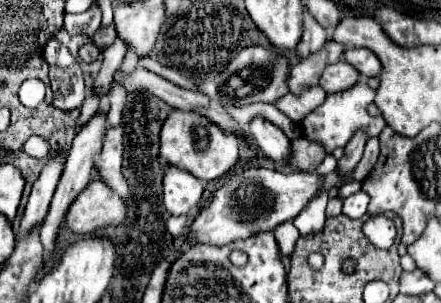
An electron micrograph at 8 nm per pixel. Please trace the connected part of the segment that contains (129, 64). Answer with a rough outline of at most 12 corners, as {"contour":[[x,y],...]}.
{"contour":[[127,48],[119,70],[129,73],[138,65],[133,49]]}

